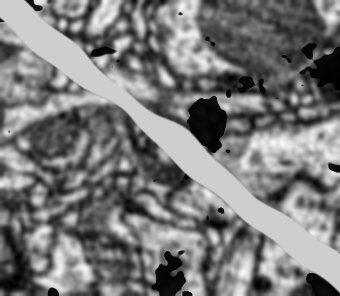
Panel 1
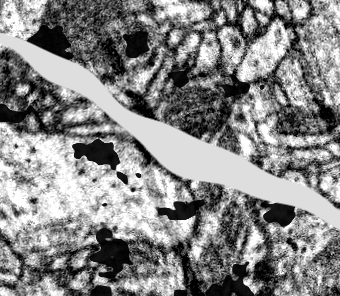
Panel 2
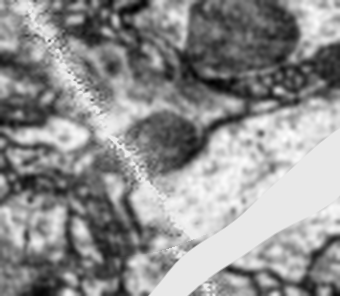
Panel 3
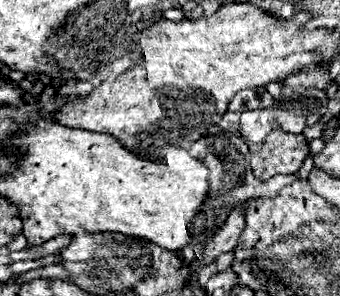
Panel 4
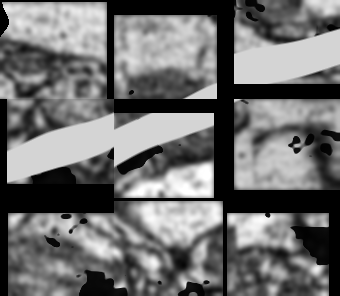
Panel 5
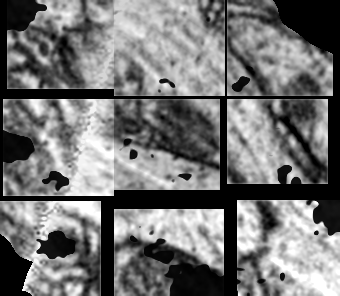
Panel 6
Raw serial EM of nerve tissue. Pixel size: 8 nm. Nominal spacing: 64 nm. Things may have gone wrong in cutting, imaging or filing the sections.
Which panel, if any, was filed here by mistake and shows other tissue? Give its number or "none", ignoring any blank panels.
none

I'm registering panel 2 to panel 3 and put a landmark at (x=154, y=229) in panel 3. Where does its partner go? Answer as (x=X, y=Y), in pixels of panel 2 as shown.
(x=175, y=252)

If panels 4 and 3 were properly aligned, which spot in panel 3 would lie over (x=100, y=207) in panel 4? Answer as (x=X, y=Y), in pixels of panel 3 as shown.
(x=233, y=208)

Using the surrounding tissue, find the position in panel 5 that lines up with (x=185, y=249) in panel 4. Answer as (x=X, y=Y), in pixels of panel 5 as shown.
(x=173, y=240)

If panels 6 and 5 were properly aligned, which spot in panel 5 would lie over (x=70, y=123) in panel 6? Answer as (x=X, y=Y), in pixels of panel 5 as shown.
(x=93, y=222)

